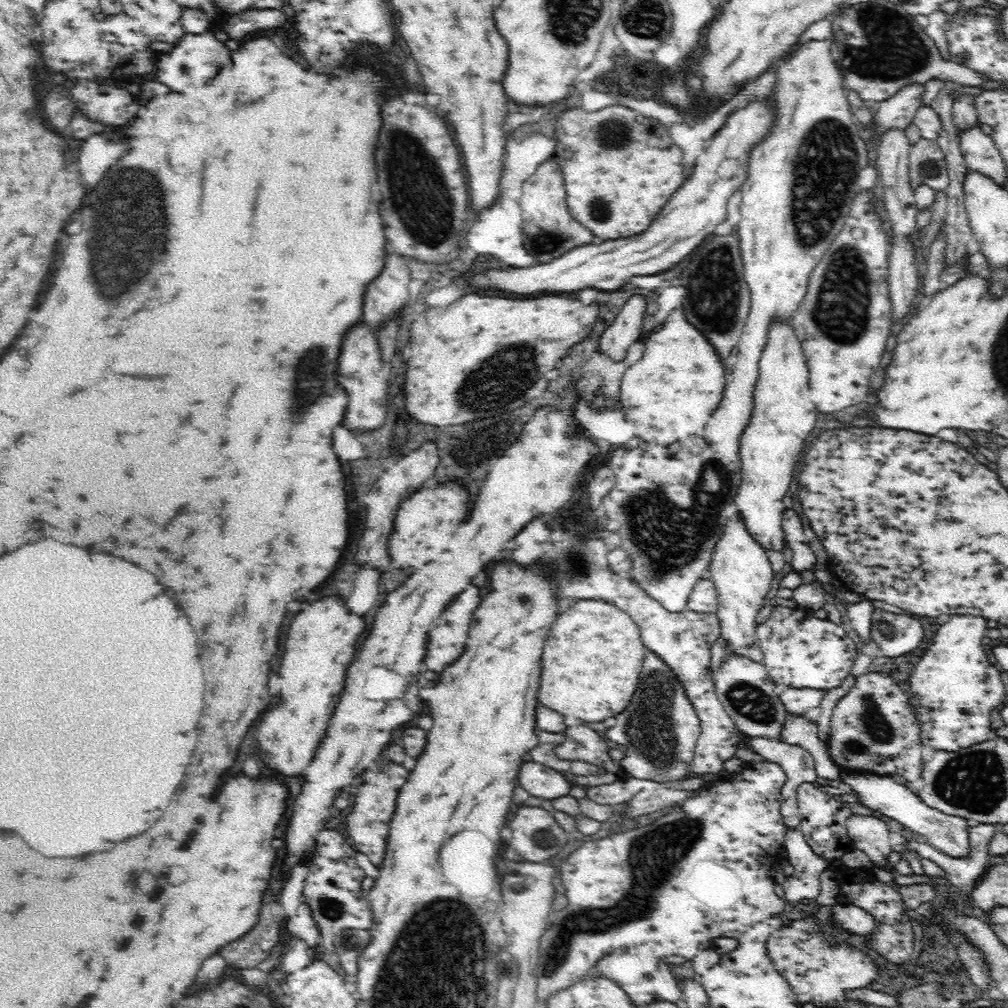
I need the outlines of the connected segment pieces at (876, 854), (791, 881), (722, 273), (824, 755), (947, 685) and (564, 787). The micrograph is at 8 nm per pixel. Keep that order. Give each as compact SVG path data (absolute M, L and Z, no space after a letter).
M852 813L846 819L846 830L852 847L865 852L875 867L897 873L895 868L886 866L886 857L892 850L889 843L889 828L884 821L874 816Z
M798 828L786 831L784 840L786 858L794 867L793 875L786 877L783 899L787 904L802 899L812 899L819 895L819 874L828 869L828 862L810 849L802 831Z
M711 234L705 237L701 246L690 254L690 258L686 258L678 284L688 290L690 300L694 302L684 304L686 320L708 339L718 359L726 362L742 336L750 308L750 291L744 280L739 237L736 234Z
M793 715L782 723L780 734L781 740L785 743L800 745L813 756L817 776L840 780L842 772L831 760L826 742L818 737L818 727L815 722Z
M950 616L948 622L938 626L932 636L932 642L924 650L922 660L912 666L908 674L908 701L913 707L918 726L920 740L924 746L930 746L937 751L956 752L969 746L996 738L992 734L991 713L1004 706L1005 685L1000 674L992 665L982 649L984 637L984 618L976 616Z
M524 761L520 765L517 782L530 795L546 800L568 795L572 785L564 774L536 761Z

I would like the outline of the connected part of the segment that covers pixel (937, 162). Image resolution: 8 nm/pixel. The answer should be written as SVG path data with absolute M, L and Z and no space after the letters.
M921 138L910 147L907 157L912 190L918 185L928 185L945 192L949 183L948 169L944 153L935 140Z

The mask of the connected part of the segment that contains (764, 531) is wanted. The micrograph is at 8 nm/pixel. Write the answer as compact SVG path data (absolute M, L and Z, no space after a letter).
M774 321L759 361L753 390L750 422L739 438L741 483L735 503L740 519L756 541L770 551L782 551L785 544L781 520L787 515L782 498L789 491L808 434L814 430L818 412L808 398L809 370L799 338L788 321Z

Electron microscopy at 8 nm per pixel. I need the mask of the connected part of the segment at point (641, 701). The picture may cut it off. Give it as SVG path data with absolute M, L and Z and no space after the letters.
M648 648L645 656L638 688L628 708L616 716L616 726L606 730L606 736L624 746L626 752L621 765L627 776L678 784L680 780L694 776L687 764L700 736L700 719L674 671Z

